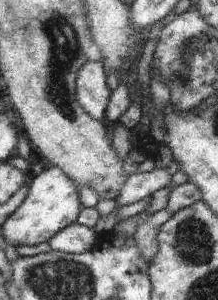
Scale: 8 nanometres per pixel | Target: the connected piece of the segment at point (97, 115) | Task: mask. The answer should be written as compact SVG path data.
M88 60L78 70L75 79L76 99L80 102L80 105L93 117L95 120L101 121L107 124L107 118L105 117L105 111L109 102L111 94L108 85L106 84L106 71L100 61Z

